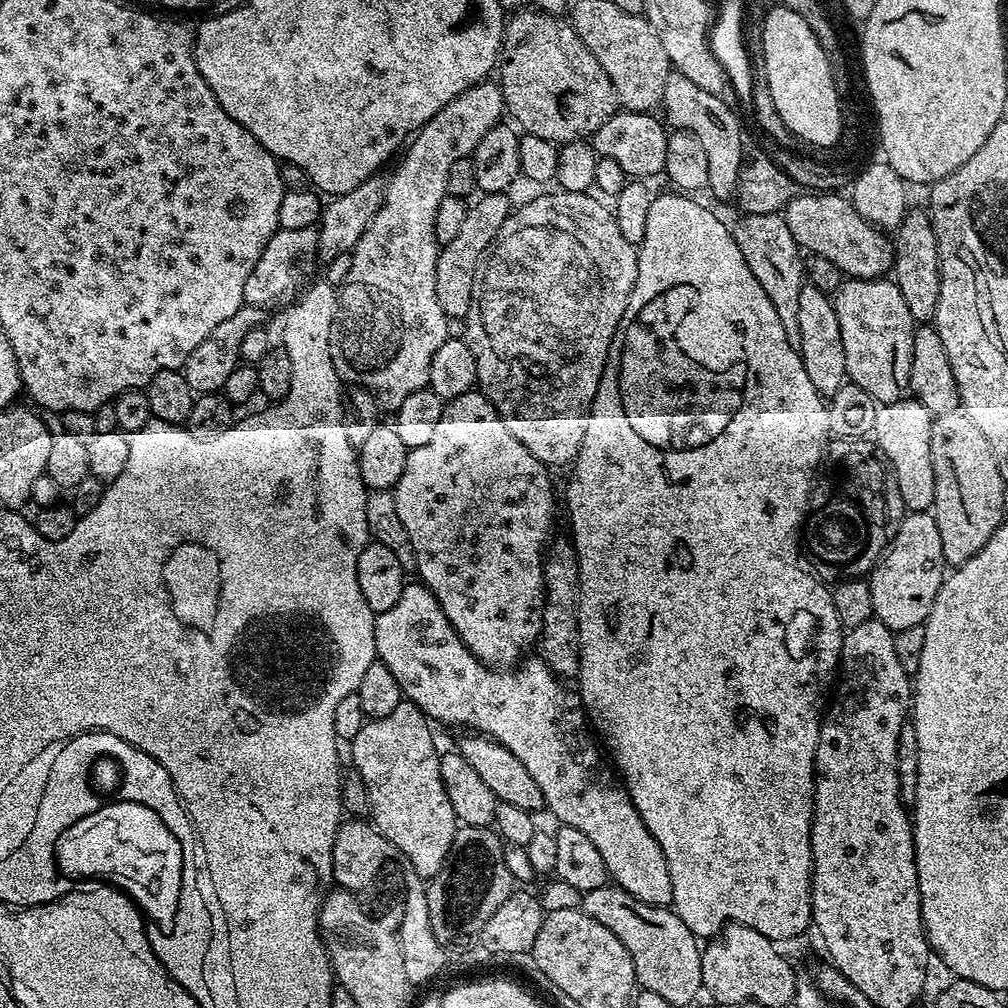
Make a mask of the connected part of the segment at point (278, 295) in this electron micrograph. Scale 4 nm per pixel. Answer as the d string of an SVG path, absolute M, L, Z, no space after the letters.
M280 228L272 235L270 242L266 242L266 250L262 250L262 258L258 258L254 270L250 270L250 278L246 278L245 305L265 309L268 304L278 303L283 296L295 297L298 289L313 279L312 271L315 270L316 264L318 265L319 241L320 234L316 228L302 230Z

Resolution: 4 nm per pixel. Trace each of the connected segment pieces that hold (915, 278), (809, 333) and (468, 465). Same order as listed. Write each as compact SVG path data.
M923 207L915 208L905 212L900 227L895 229L890 272L898 290L902 290L906 310L910 310L913 321L917 325L924 326L936 319L940 293L940 255L932 217Z
M809 282L800 287L798 294L798 338L802 366L806 366L806 374L814 390L818 390L822 397L831 398L848 380L846 346L842 346L842 329L838 327L832 296Z
M479 390L462 394L458 398L447 401L442 410L442 418L438 422L435 433L426 446L418 446L409 451L406 458L406 470L402 470L402 478L394 489L396 497L394 506L398 506L398 518L402 518L402 526L406 526L406 534L410 534L410 542L416 555L415 571L420 572L419 579L438 598L446 618L454 626L454 630L462 638L464 645L489 666L515 666L520 663L528 647L535 645L540 638L544 625L544 562L546 545L552 532L552 519L556 516L556 492L552 489L552 476L549 465L543 464L510 430L506 430L506 422L498 414L498 410Z

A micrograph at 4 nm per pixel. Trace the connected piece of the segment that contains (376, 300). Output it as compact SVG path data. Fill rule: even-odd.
M496 82L476 84L470 90L463 92L458 98L451 100L446 106L442 106L442 110L438 110L438 114L434 114L434 118L430 118L430 122L422 125L420 131L411 137L410 143L403 149L402 155L399 157L399 160L401 159L400 165L393 170L392 177L390 175L387 177L384 185L384 201L381 202L380 208L374 214L370 224L366 226L362 238L358 238L356 247L351 251L350 274L346 274L344 283L339 285L336 301L336 323L332 326L334 370L340 375L341 381L348 384L361 384L364 388L373 392L381 409L395 410L398 406L402 406L402 401L408 395L414 394L414 390L422 390L428 387L430 362L434 362L434 354L438 351L438 346L442 346L442 342L450 339L450 332L448 332L450 317L442 310L442 306L438 306L438 290L434 290L434 270L436 269L436 254L438 251L436 235L434 234L434 217L437 216L438 206L446 195L446 174L450 174L450 166L454 166L454 162L458 162L458 158L471 157L480 139L495 124L501 123L505 112L504 95L500 93L499 83Z

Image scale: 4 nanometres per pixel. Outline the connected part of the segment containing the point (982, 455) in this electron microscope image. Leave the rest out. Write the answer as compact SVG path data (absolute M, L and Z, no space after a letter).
M957 410L942 414L932 421L930 430L930 458L934 466L934 502L931 511L938 522L942 537L942 554L948 566L964 564L1005 523L1004 488L994 450L986 442L981 428L963 412Z

